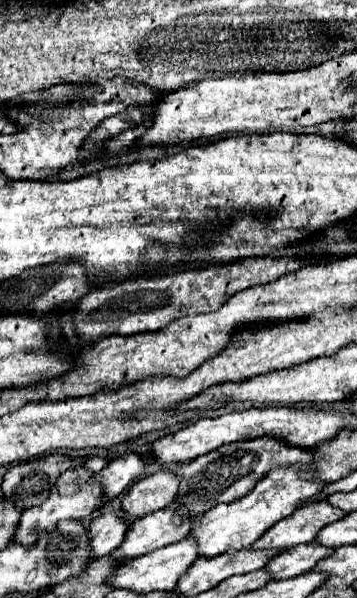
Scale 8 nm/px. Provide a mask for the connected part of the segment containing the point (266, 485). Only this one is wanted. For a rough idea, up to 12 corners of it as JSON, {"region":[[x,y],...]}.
{"region":[[298,463],[192,521],[198,557],[250,547],[326,483]]}

